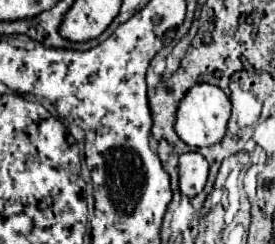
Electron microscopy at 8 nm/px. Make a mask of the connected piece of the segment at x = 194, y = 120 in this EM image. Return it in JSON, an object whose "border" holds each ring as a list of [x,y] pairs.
{"border":[[[205,82],[195,84],[193,88],[187,90],[187,94],[179,102],[177,118],[175,118],[175,132],[191,148],[213,146],[225,136],[229,116],[231,116],[231,102],[221,88],[217,88],[213,84],[205,84]]]}

